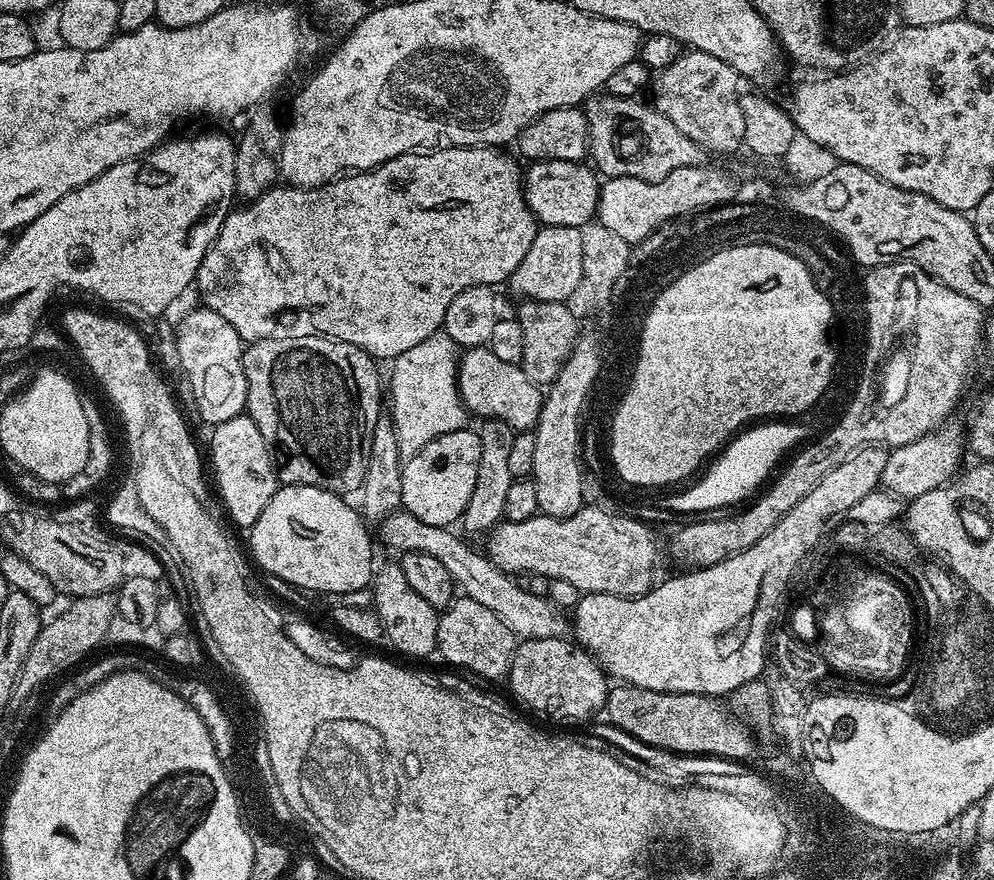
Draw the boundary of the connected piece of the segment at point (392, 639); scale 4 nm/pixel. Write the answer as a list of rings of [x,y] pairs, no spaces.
[[[392,562],[392,564],[386,565],[381,572],[379,569],[372,577],[370,589],[373,592],[373,605],[378,606],[375,609],[376,617],[380,620],[380,626],[386,640],[388,636],[389,642],[404,656],[433,655],[436,652],[436,634],[440,621],[438,610],[434,606],[430,606],[430,602],[422,602],[422,597],[410,587],[410,582],[406,582],[406,574],[402,574],[399,563]]]

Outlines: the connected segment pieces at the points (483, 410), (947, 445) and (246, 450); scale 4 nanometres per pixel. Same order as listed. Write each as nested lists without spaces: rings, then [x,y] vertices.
[[[487,346],[469,348],[459,357],[456,369],[456,385],[460,391],[460,401],[465,409],[479,418],[495,418],[509,424],[517,432],[535,429],[542,414],[544,392],[541,385],[530,382],[519,364],[502,362]]]
[[[939,426],[928,435],[906,445],[898,445],[888,452],[880,483],[883,491],[892,492],[904,502],[911,502],[935,488],[945,487],[961,471],[960,459],[966,456],[966,436],[963,431]]]
[[[246,414],[230,418],[226,422],[215,425],[212,432],[212,472],[216,475],[216,488],[220,491],[220,500],[228,511],[228,516],[243,530],[251,529],[254,522],[266,510],[266,502],[275,494],[278,487],[274,453],[269,448],[266,438],[262,438],[262,430]]]

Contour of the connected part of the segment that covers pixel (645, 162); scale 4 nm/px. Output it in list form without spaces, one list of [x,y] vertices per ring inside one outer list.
[[[596,94],[585,103],[589,157],[603,177],[634,177],[646,182],[658,182],[682,166],[705,161],[704,150],[693,139],[687,138],[653,105],[639,100]]]

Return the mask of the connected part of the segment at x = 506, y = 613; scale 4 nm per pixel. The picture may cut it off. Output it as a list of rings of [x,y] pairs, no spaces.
[[[404,509],[392,512],[384,521],[379,523],[380,538],[390,548],[398,550],[397,553],[405,552],[428,553],[449,571],[459,591],[472,601],[489,607],[498,618],[502,619],[512,631],[512,635],[520,640],[533,640],[534,638],[561,638],[567,637],[570,632],[570,624],[565,613],[557,608],[547,596],[529,594],[518,586],[516,580],[507,572],[493,565],[487,555],[478,554],[470,548],[460,537],[452,533],[447,527],[427,526]]]

